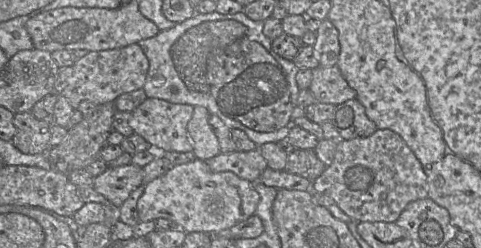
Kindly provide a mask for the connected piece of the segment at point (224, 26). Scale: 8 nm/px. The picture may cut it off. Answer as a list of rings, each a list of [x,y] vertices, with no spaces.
[[[236,20],[205,21],[188,29],[172,46],[172,59],[185,86],[195,93],[208,94],[210,84],[207,78],[207,64],[210,54],[246,36],[246,33],[246,26]]]

